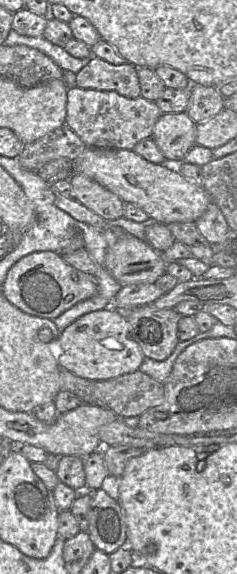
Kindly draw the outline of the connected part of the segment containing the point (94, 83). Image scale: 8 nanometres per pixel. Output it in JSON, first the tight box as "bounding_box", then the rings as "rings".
{"bounding_box":[76,56,141,98],"rings":[[[93,56],[90,58],[89,63],[76,73],[76,87],[100,91],[115,91],[127,98],[138,98],[141,95],[138,69],[130,63],[114,65]]]}

